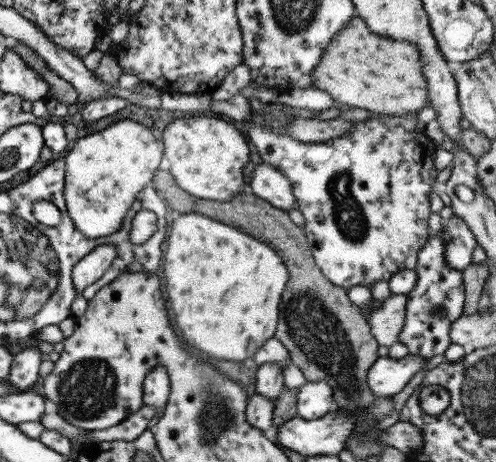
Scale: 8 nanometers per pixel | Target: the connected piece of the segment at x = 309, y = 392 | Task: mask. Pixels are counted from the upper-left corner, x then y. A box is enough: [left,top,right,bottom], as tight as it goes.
[295,381,335,420]

